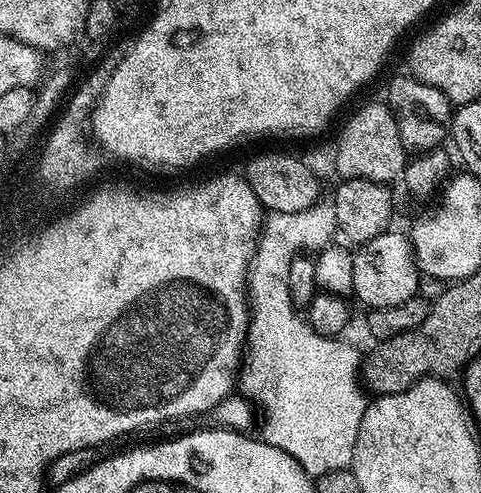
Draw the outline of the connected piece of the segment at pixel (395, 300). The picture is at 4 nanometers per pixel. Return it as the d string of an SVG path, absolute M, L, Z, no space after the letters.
M387 230L376 238L357 245L352 262L353 295L358 296L367 309L396 306L408 302L408 298L419 295L418 280L420 273L418 263L414 261L414 247L405 231Z

